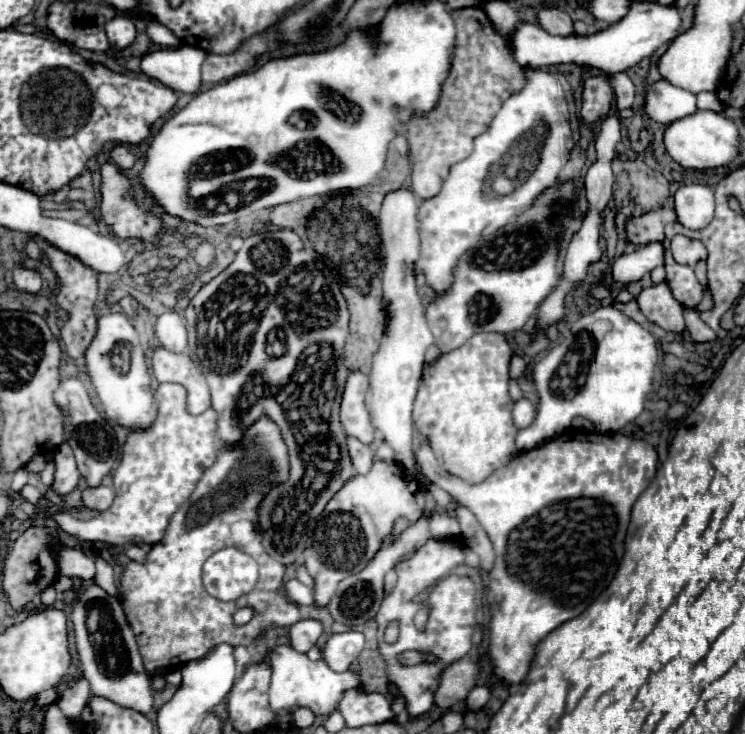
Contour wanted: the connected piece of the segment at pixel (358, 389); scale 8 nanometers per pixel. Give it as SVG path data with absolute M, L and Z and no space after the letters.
M350 371L342 405L340 405L340 421L348 435L360 439L362 443L372 443L376 439L376 431L370 425L370 413L364 405L368 391L368 375L362 371Z

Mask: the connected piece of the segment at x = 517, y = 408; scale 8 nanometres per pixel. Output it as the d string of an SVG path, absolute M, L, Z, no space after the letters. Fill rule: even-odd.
M520 399L520 401L514 403L512 419L514 419L516 429L528 427L528 425L534 421L534 415L536 415L536 409L534 409L534 405L532 405L528 399Z

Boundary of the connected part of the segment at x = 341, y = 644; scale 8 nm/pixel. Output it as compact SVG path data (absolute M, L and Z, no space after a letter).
M358 631L336 633L336 635L328 637L328 641L322 649L322 657L330 669L346 671L350 667L350 663L358 657L362 647L364 647L362 633L358 633Z

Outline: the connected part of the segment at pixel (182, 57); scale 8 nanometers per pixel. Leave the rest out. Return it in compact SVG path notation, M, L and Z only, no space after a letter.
M182 45L180 49L164 49L144 55L140 69L144 75L158 79L178 93L194 95L202 89L200 65L204 57L206 51L192 45Z

